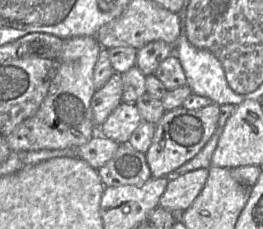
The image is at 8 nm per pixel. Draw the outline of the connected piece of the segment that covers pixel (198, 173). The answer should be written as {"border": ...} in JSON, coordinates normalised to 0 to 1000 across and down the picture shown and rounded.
{"border":[[[760,734],[646,773],[605,900],[646,926],[703,921],[760,847],[791,755],[791,738]]]}

